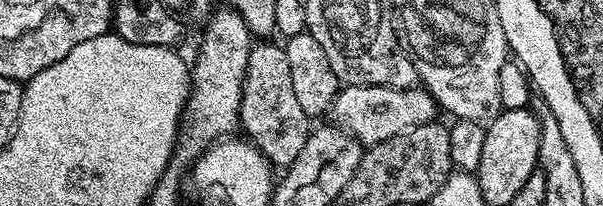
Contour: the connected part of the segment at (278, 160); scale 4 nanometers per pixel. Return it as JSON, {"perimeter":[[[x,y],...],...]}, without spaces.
{"perimeter":[[[259,41],[251,48],[243,82],[239,121],[242,134],[254,143],[272,168],[286,169],[293,165],[293,161],[297,161],[301,149],[305,149],[305,141],[312,133],[313,123],[293,94],[293,76],[289,74],[286,50],[280,44],[278,47],[271,42],[275,41]]]}

